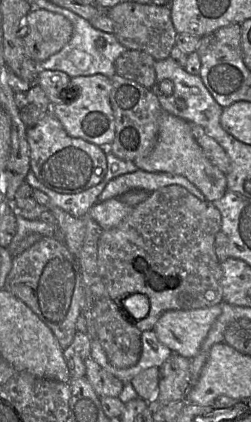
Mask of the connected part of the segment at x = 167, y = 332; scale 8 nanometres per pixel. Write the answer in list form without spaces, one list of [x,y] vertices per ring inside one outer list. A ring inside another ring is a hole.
[[[221,303],[207,308],[168,310],[159,317],[154,331],[173,353],[192,359],[221,312]]]

